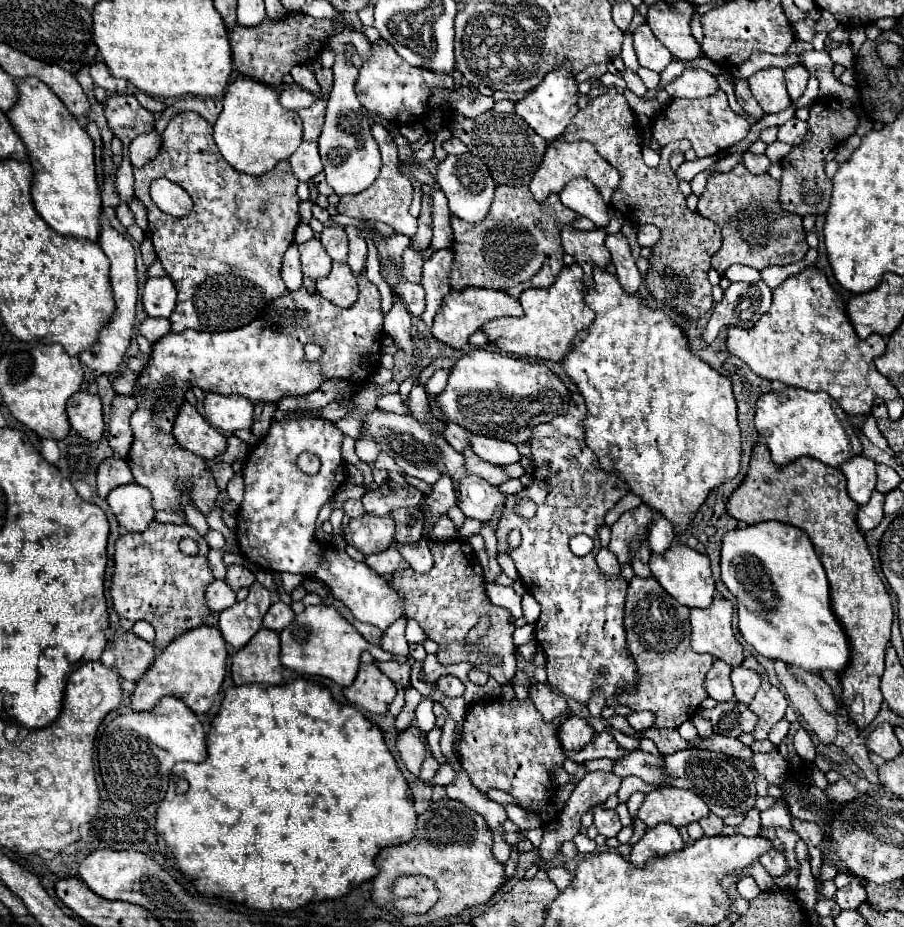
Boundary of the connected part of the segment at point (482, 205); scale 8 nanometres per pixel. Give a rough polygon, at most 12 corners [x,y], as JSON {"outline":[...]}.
{"outline":[[448,155],[436,173],[450,213],[484,219],[494,197],[488,167]]}

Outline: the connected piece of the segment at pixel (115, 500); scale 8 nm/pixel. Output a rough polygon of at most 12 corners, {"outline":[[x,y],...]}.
{"outline":[[138,483],[106,501],[120,527],[144,531],[154,521],[152,495]]}

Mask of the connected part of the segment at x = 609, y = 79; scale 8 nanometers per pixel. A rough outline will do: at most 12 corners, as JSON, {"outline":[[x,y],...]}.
{"outline":[[605,73],[599,78],[604,87],[626,88],[624,79],[620,76]]}

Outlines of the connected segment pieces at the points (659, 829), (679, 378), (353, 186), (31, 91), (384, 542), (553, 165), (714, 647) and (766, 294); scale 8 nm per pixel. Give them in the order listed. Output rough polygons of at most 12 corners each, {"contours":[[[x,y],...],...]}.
{"contours":[[[660,823],[632,847],[630,861],[644,867],[650,857],[680,851],[674,825]],[[594,271],[562,359],[606,473],[690,527],[740,471],[732,381]],[[334,29],[334,87],[318,139],[324,175],[336,195],[360,193],[380,171],[378,143],[346,59],[361,59],[368,38]],[[40,79],[6,111],[32,165],[32,203],[96,241],[94,143]],[[390,517],[350,519],[344,539],[364,555],[394,543]],[[554,139],[530,191],[538,203],[576,177],[606,205],[620,173],[586,141]],[[734,605],[692,609],[692,649],[736,667],[744,649],[732,633]],[[764,281],[732,283],[702,339],[728,327],[752,329],[770,311]]]}

